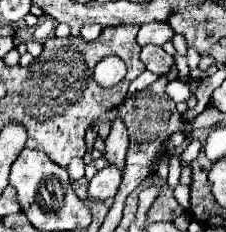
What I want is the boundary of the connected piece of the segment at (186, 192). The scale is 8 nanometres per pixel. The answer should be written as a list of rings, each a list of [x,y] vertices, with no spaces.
[[[179,183],[174,189],[174,196],[178,203],[186,210],[190,208],[190,189],[188,186]]]

